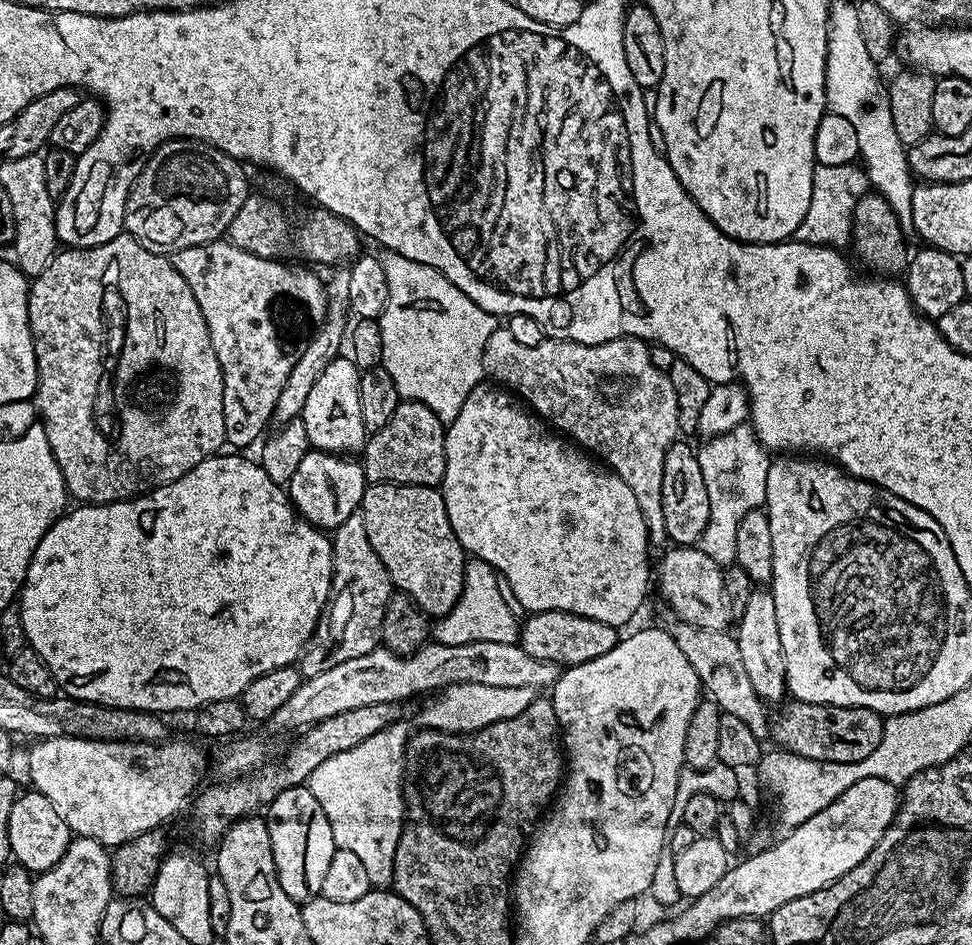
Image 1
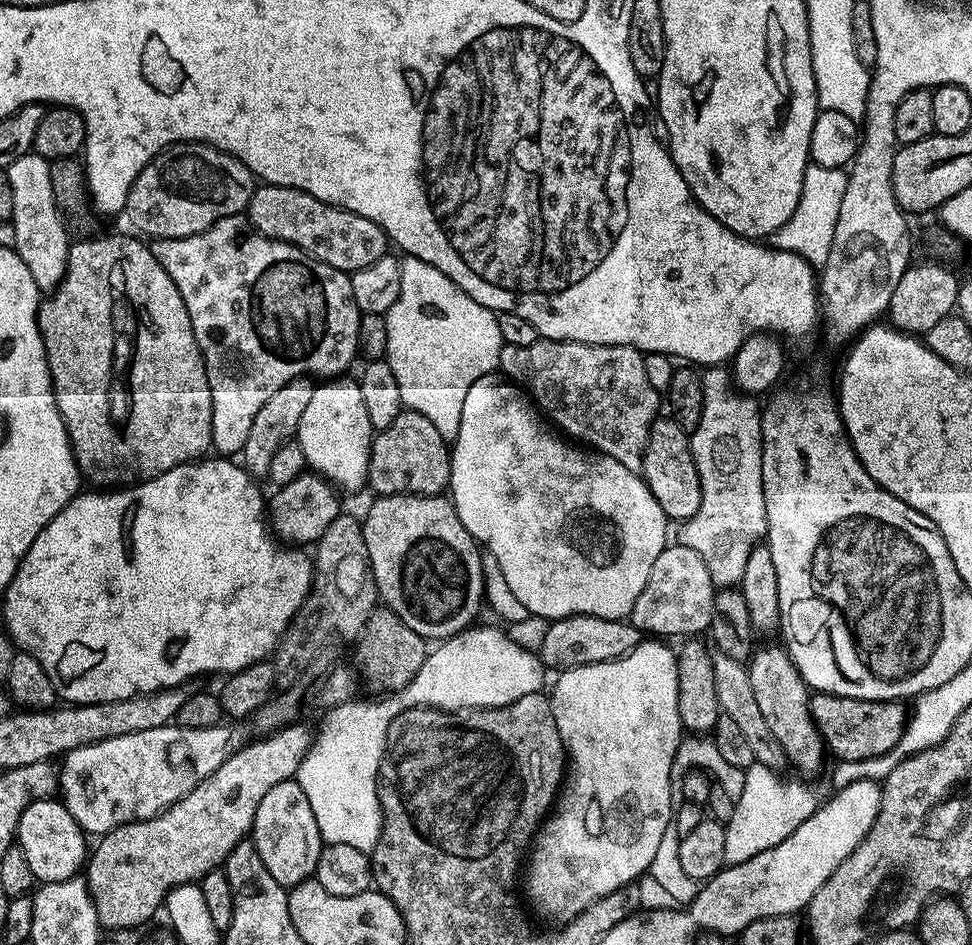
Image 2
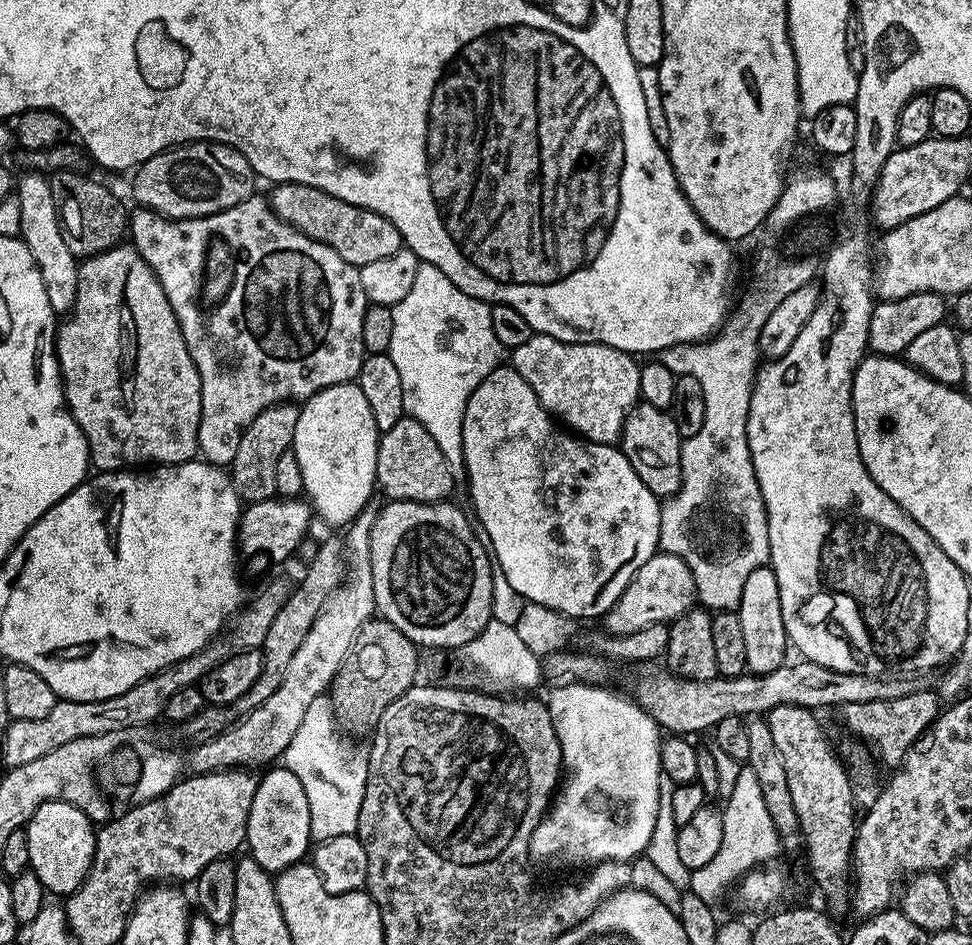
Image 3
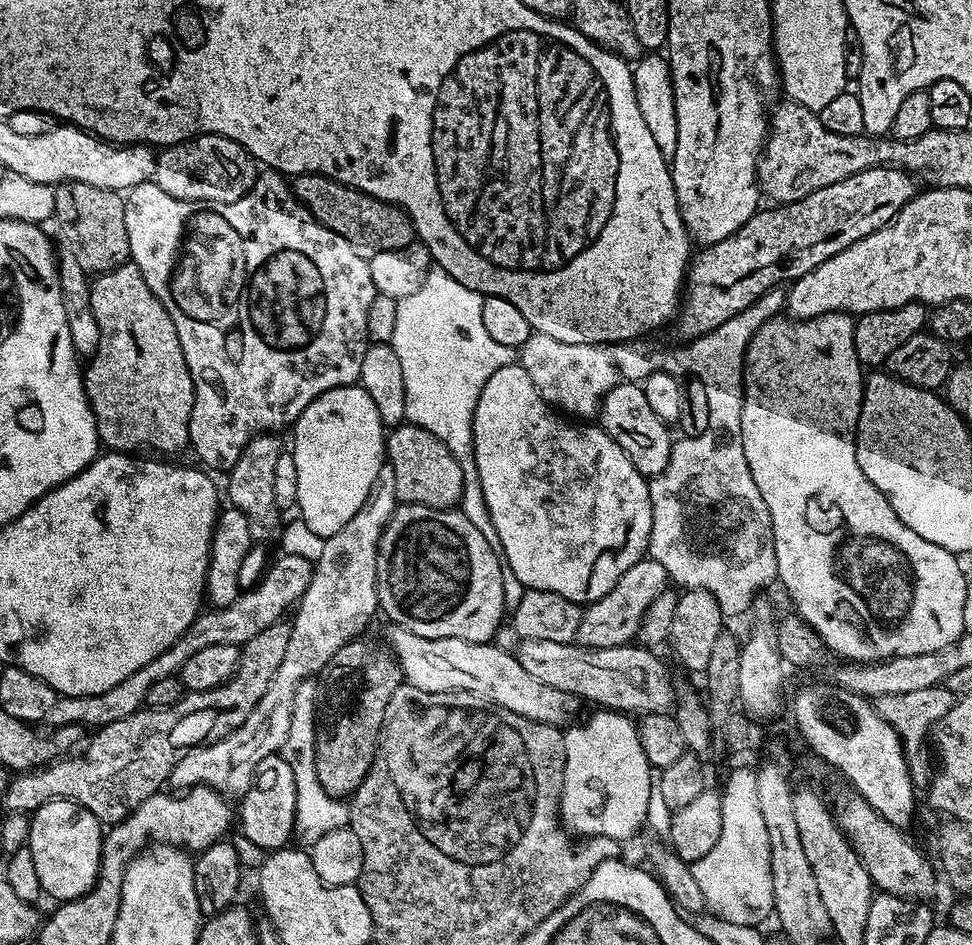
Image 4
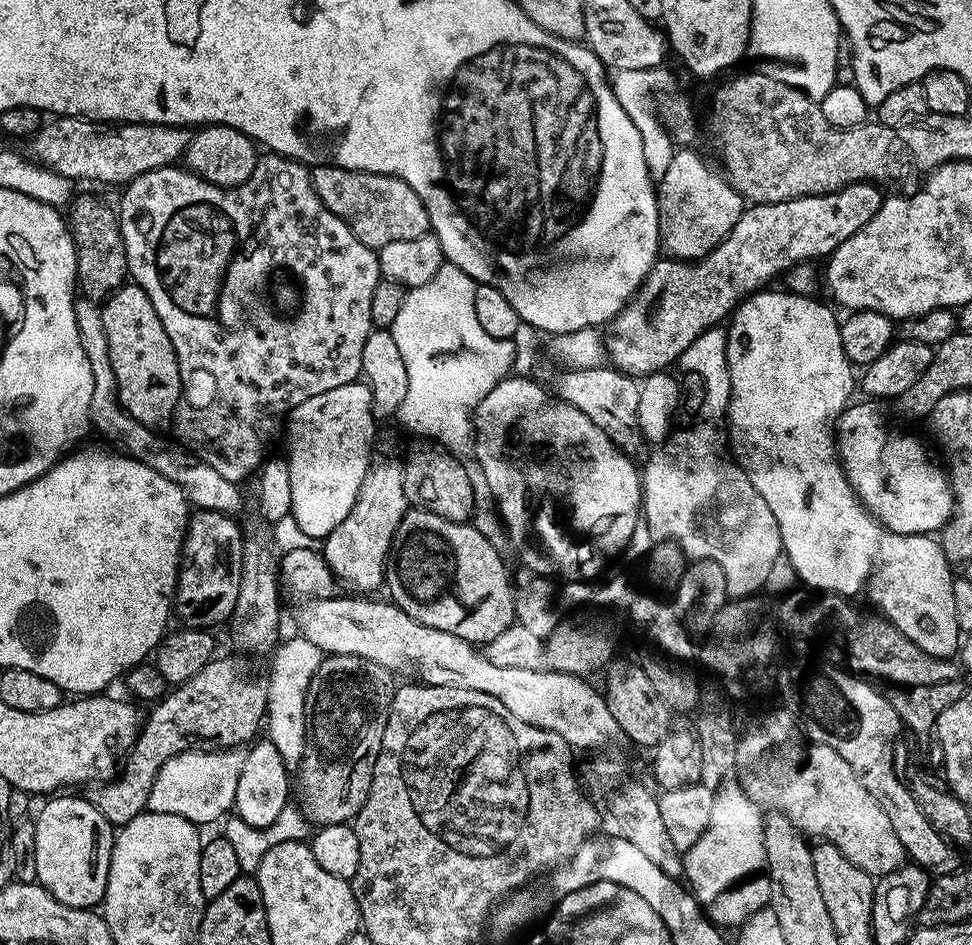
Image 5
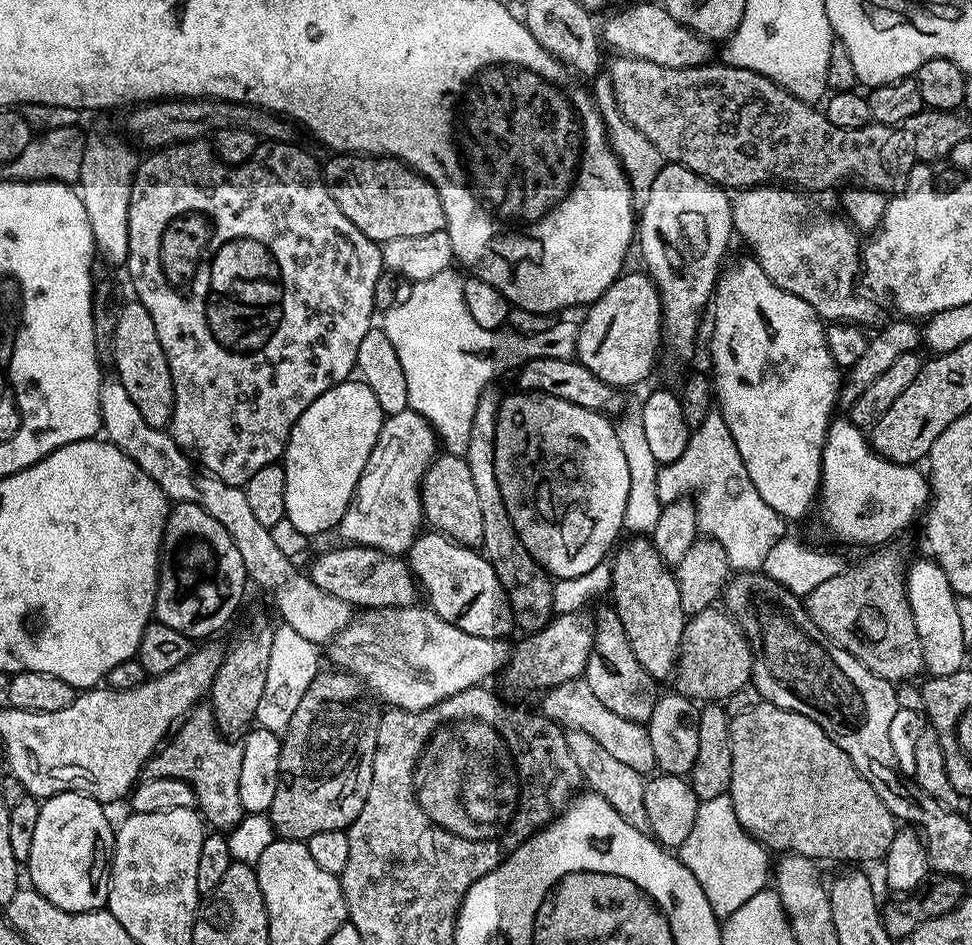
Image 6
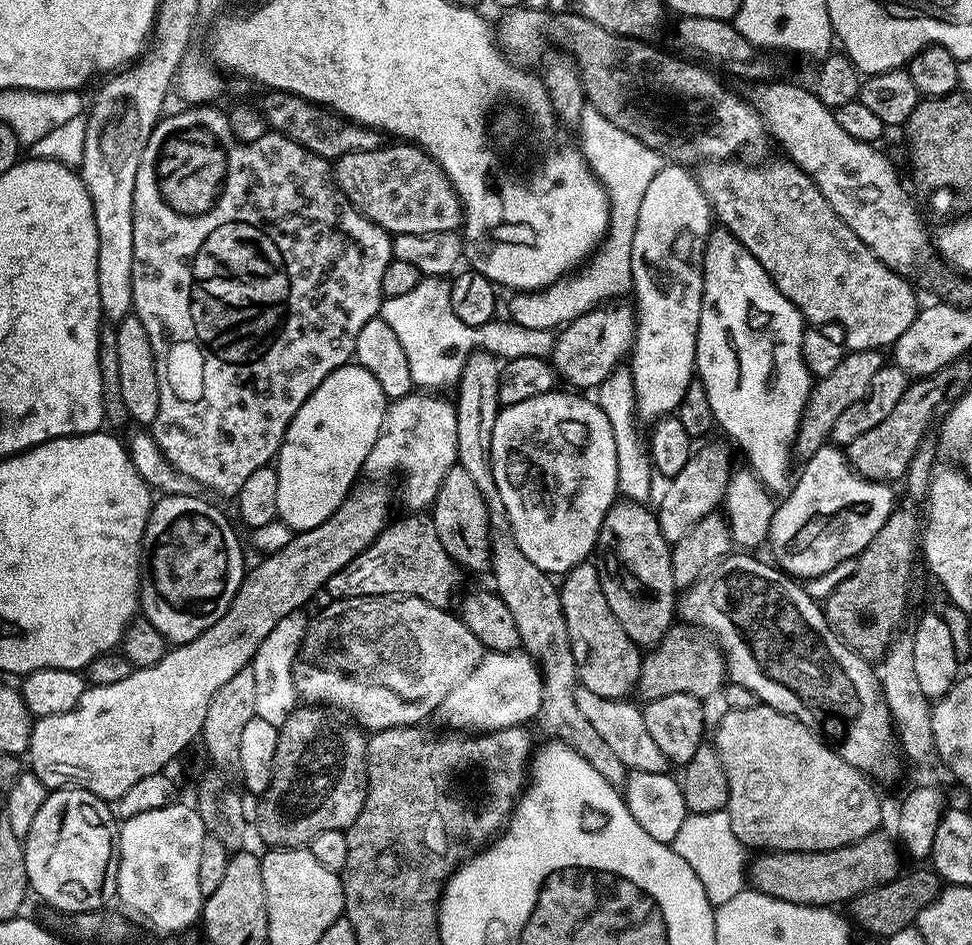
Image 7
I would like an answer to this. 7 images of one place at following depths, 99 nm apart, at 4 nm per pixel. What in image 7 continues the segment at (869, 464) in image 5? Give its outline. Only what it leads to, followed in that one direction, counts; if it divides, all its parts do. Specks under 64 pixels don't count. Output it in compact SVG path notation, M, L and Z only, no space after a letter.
M839 447L819 448L813 456L807 457L803 464L804 473L797 480L795 477L794 487L781 499L785 500L776 504L776 512L772 515L772 528L766 541L767 547L772 547L771 559L775 567L793 578L821 576L826 574L828 568L838 566L844 561L855 561L874 538L874 534L882 530L884 520L890 518L897 503L895 494L891 492L891 483L867 480L859 476L848 465L847 455Z

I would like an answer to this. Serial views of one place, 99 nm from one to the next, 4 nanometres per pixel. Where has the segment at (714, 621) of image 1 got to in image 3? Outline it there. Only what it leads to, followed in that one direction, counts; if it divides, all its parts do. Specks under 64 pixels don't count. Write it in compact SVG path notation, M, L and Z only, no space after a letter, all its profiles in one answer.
M657 551L634 574L630 586L622 592L622 598L614 602L612 609L602 618L603 631L612 636L621 636L622 634L635 634L637 630L642 630L646 626L655 624L671 624L682 614L689 612L697 603L697 593L694 582L694 574L680 557L664 551Z

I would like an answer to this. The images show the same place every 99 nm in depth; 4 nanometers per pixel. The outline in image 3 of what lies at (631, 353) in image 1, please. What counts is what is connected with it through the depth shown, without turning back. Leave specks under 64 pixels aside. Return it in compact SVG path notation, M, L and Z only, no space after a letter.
M533 334L530 342L510 352L511 367L526 378L547 412L583 439L611 445L623 437L628 413L641 399L641 365L632 360L635 359L629 353L605 344L563 344L539 334Z

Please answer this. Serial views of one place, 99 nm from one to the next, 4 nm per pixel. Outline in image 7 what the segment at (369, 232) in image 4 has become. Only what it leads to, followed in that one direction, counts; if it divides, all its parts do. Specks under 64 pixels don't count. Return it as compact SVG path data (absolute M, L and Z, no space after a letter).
M392 142L392 145L355 152L341 156L334 164L336 185L352 201L352 205L370 222L382 226L390 234L438 234L457 231L464 223L464 208L460 205L460 194L449 190L450 184L442 178L436 156L427 156L423 147L411 142Z

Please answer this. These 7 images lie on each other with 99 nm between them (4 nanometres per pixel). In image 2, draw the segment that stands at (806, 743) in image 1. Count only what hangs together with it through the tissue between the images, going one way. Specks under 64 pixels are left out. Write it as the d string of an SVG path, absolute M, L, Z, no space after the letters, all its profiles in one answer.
M816 692L809 699L810 714L824 739L825 749L841 760L869 760L891 750L902 738L908 724L909 709L898 700L863 700Z

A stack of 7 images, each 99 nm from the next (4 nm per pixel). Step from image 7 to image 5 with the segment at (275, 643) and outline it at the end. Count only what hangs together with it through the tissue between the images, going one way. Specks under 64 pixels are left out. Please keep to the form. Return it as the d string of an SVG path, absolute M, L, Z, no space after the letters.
M299 634L293 636L293 640L286 641L287 639L285 639L275 649L274 655L271 657L271 659L273 658L272 677L268 676L266 680L268 684L266 738L275 746L278 754L282 754L285 764L289 766L299 765L301 758L304 757L306 739L304 696L308 693L308 683L316 672L316 665L322 659L320 648L314 646L314 642L310 642Z

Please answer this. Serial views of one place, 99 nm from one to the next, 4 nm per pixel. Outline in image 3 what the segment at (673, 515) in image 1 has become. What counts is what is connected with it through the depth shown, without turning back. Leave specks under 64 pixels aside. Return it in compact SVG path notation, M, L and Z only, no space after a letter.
M640 402L628 413L622 437L623 454L630 466L634 466L638 478L642 478L658 498L675 496L683 482L681 443L682 437L671 411Z

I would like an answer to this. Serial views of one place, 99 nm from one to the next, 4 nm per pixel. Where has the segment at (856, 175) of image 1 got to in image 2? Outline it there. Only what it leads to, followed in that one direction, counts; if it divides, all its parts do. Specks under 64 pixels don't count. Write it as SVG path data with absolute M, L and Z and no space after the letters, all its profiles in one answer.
M809 163L802 178L802 198L798 198L798 206L794 206L790 222L786 222L786 226L779 228L770 237L771 247L806 258L817 270L823 268L826 258L830 258L830 242L834 242L834 226L838 226L838 210L842 207L847 181L848 173L845 169Z

